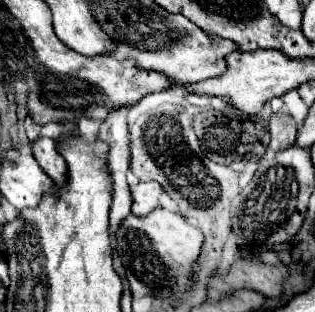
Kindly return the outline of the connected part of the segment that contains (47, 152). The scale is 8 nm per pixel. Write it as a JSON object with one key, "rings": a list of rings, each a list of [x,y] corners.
{"rings":[[[36,138],[32,142],[32,154],[34,154],[36,162],[42,166],[42,170],[56,184],[64,184],[66,162],[60,158],[60,154],[56,150],[56,140],[52,140],[52,138]]]}

